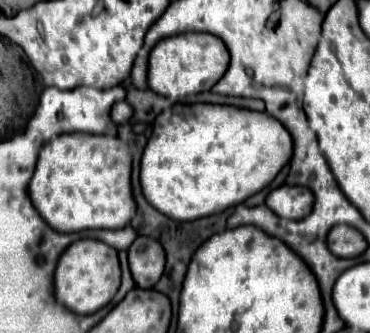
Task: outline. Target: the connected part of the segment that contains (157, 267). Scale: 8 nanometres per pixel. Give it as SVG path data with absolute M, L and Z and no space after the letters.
M139 236L129 248L129 268L139 288L153 288L165 270L165 250L159 240Z

